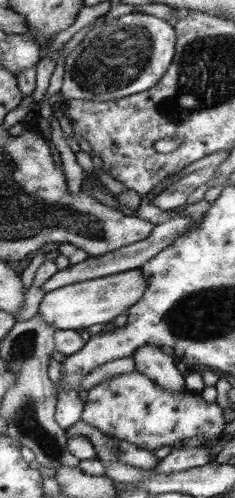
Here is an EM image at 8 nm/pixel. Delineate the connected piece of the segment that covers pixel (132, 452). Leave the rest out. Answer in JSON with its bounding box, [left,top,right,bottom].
[66,420,159,470]

